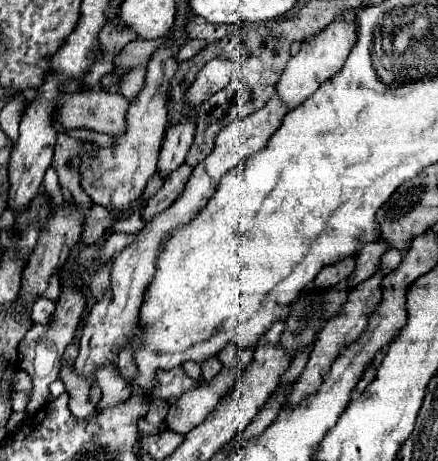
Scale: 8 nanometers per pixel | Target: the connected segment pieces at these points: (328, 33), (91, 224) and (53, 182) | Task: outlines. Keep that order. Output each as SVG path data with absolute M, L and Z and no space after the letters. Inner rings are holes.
M331 22L325 30L307 38L301 44L299 54L295 54L287 62L279 82L275 86L275 92L279 94L281 102L287 108L295 108L301 102L305 102L305 98L309 98L327 78L331 78L333 74L337 74L341 70L341 66L343 66L345 58L349 56L353 44L355 44L355 24L353 22L349 22L349 24L347 22Z
M93 206L93 210L89 212L89 216L87 216L85 224L83 224L81 242L83 244L93 244L103 234L103 230L113 226L113 222L115 222L113 212L109 212L103 206Z
M50 166L50 169L47 169L42 186L44 190L52 196L54 205L60 206L64 198L61 186L59 185L58 175L52 166Z

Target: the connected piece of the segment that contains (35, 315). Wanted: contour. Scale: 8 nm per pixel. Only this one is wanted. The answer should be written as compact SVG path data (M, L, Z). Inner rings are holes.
M37 300L33 304L33 312L31 312L31 320L39 322L39 324L47 324L51 320L51 314L55 312L57 302L53 300Z

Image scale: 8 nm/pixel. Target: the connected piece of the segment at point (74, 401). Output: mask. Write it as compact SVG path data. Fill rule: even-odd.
M63 362L59 373L60 379L64 382L66 392L69 395L69 409L79 420L90 418L95 413L96 406L89 401L91 380L77 374L73 363Z

